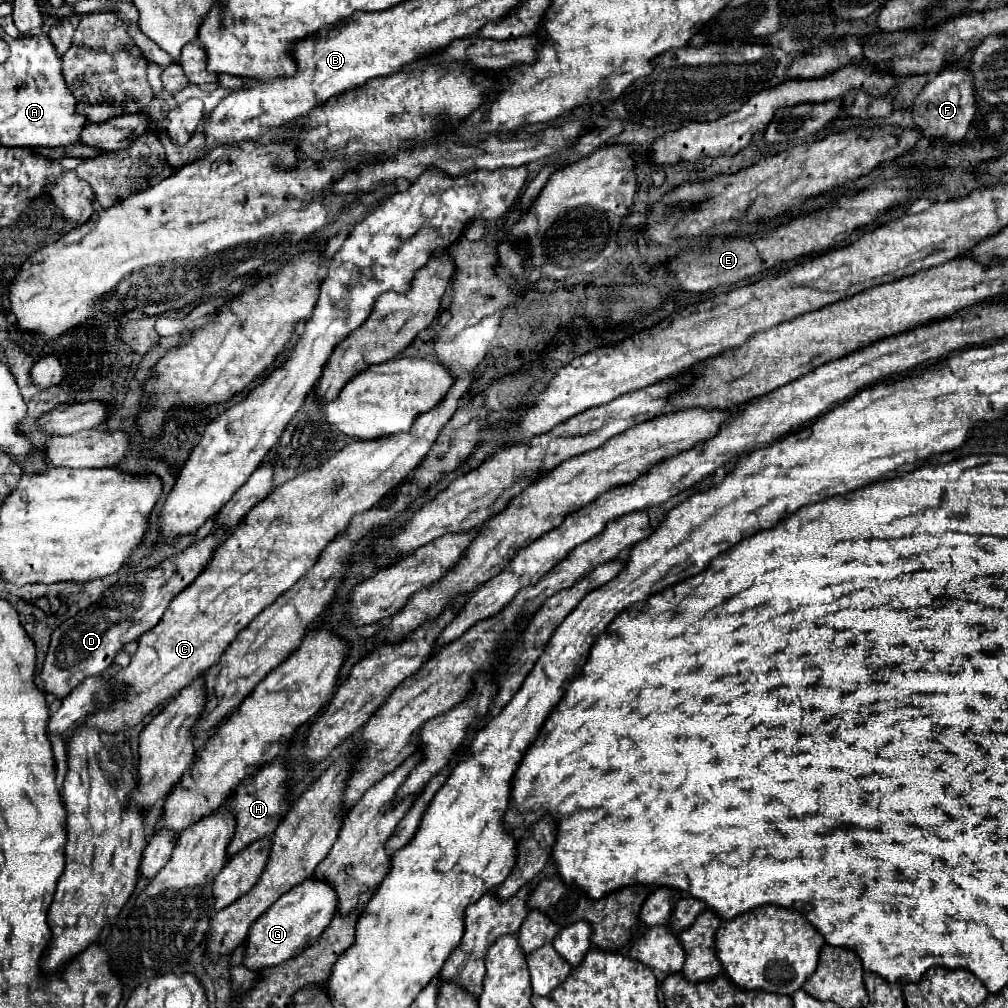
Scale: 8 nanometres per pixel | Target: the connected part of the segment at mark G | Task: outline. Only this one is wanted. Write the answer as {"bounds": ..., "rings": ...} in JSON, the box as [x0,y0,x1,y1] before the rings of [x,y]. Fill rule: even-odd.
{"bounds":[244,878,336,972],"rings":[[[312,878],[304,880],[290,892],[278,898],[252,926],[246,938],[246,952],[244,952],[244,966],[252,972],[260,972],[270,966],[278,966],[310,944],[314,944],[324,928],[332,920],[332,912],[336,912],[336,892],[332,886],[324,882],[316,882]]]}

